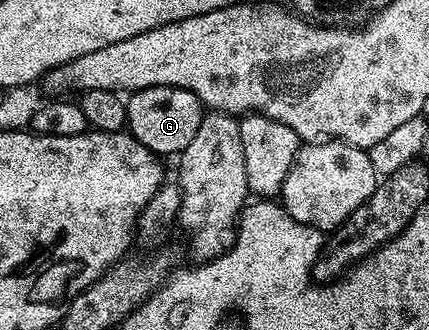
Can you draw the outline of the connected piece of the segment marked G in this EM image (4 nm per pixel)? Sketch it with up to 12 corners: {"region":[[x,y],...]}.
{"region":[[168,85],[126,98],[126,128],[157,155],[183,153],[205,106]]}

